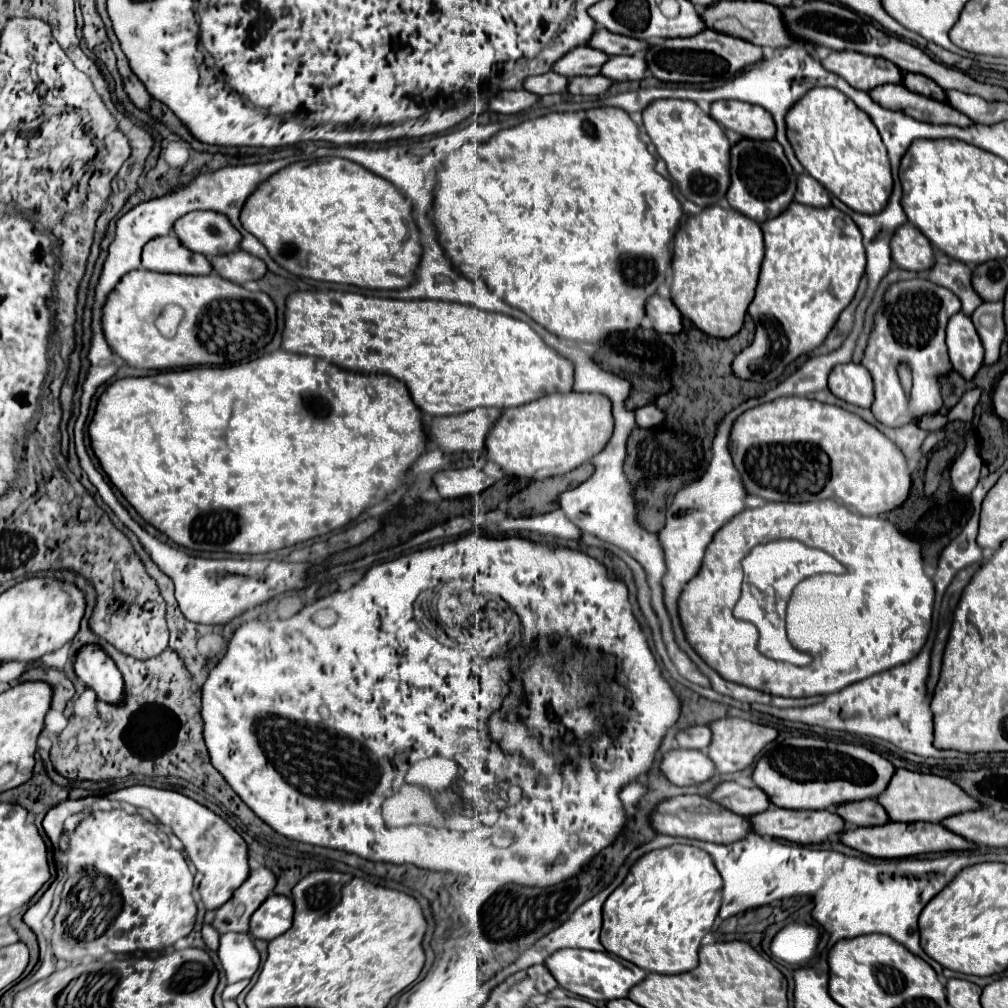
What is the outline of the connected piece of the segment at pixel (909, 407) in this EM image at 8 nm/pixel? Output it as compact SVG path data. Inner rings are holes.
M916 278L888 286L884 308L878 308L874 314L874 328L860 360L874 380L874 402L870 410L878 422L898 428L908 424L912 414L936 414L942 408L938 376L952 370L944 344L944 330L946 322L956 312L960 312L960 300L948 288L928 280ZM900 364L908 364L912 370L910 398L906 398L898 378Z

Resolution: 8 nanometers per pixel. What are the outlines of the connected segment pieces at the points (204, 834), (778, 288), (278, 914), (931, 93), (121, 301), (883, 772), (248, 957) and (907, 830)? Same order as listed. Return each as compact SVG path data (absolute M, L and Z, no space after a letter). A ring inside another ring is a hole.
M150 786L122 788L122 790L116 790L112 794L107 793L103 796L98 796L96 800L99 798L107 798L118 802L120 808L114 809L124 810L124 812L128 813L128 808L132 808L133 814L137 811L140 816L145 820L149 820L149 822L154 823L154 816L162 822L162 832L168 836L172 848L182 851L190 870L194 874L194 878L196 873L201 874L200 872L202 872L202 882L200 881L200 886L198 885L198 892L200 892L200 898L202 898L206 910L216 910L224 902L228 902L232 892L250 876L248 846L246 846L244 838L228 822L224 822L220 816L216 816L206 806L194 802L192 798L188 798L184 794L178 794L174 790L162 790L162 788L150 788ZM184 848L188 850L188 854ZM197 870L200 870L200 872L197 872Z
M792 202L780 216L766 220L764 224L760 224L760 228L764 234L764 260L760 264L756 294L748 306L748 316L756 324L756 336L754 342L736 356L732 370L738 378L744 380L770 382L776 380L794 358L822 344L826 334L832 330L838 314L850 304L864 274L866 256L860 230L850 216L834 206L812 208Z
M270 894L262 902L262 906L252 914L250 934L252 938L272 940L292 926L292 916L294 916L292 900L286 896Z
M904 74L904 82L902 82L908 90L912 92L918 92L922 96L928 96L928 98L934 98L934 100L940 100L940 102L946 102L946 92L934 84L934 80L922 76L922 74Z
M132 270L128 272L116 288L108 294L104 302L102 316L104 338L112 352L116 352L126 364L144 370L170 370L186 366L226 366L238 364L260 352L276 332L276 308L268 294L248 292L246 288L228 282L216 274L208 276L182 276L182 274L160 274L152 270ZM168 304L178 304L184 310L184 318L178 326L176 336L166 338L158 332L156 320Z
M798 736L766 746L752 770L752 782L756 788L766 792L770 804L778 808L834 810L838 804L880 794L886 788L892 772L894 766L866 746Z
M228 932L220 938L218 958L226 970L228 984L238 980L250 980L260 964L260 954L248 934Z
M888 822L882 826L864 826L854 830L844 830L838 834L840 842L844 846L850 846L862 854L874 856L874 858L908 858L928 852L952 852L952 850L968 850L972 844L964 840L962 836L952 834L940 824L896 824Z

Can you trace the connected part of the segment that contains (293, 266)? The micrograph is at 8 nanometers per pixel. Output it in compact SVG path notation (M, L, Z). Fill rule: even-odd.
M320 158L320 160L300 160L294 162L278 172L274 172L268 180L264 180L264 184L258 184L258 190L246 200L242 212L240 212L240 222L242 226L254 234L258 238L258 242L262 242L262 246L268 250L270 258L282 266L284 270L296 274L296 276L304 276L304 278L312 278L312 280L324 280L324 282L336 282L336 284L352 284L358 288L370 288L370 290L400 290L400 288L408 288L414 280L414 270L418 266L420 260L420 242L418 242L418 228L410 218L410 206L408 206L408 218L406 218L406 198L388 182L382 180L380 176L368 172L366 168L362 168L360 164L354 164L352 160L344 160L344 158Z

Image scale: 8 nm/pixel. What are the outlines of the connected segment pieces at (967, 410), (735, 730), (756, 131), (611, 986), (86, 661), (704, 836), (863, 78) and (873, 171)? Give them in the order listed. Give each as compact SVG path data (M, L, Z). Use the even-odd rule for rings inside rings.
M974 388L966 392L961 400L949 411L947 416L943 416L943 422L961 420L966 424L971 424L974 414L974 407L979 402L980 396L980 388Z
M720 718L720 720L710 722L708 728L712 732L712 740L710 740L710 744L704 752L714 762L718 774L732 774L732 772L738 772L738 770L750 766L754 756L768 742L772 742L778 736L778 732L774 728L764 726L764 724L756 724L756 722L750 722L750 720L742 720L742 718Z
M738 100L716 102L710 106L710 116L724 128L730 128L744 138L768 140L776 132L772 116L764 108L748 102Z
M562 948L556 950L546 962L544 966L556 976L558 986L562 986L564 990L588 998L588 1000L614 1000L614 998L624 998L628 994L628 990L638 984L646 974L642 968L638 966L624 966L622 962L618 962L616 958L608 956L606 952L594 952L594 950L572 950L572 948Z
M84 646L76 654L74 670L78 678L96 692L102 702L124 704L124 680L110 656L98 646Z
M686 794L686 796L672 796L654 808L650 814L652 828L658 834L668 834L668 836L684 836L684 838L696 838L696 840L706 840L706 842L722 842L730 844L736 840L742 840L746 834L750 834L750 822L748 816L738 816L732 814L730 810L722 808L720 804L714 804L706 800L704 796L696 794Z
M832 52L828 54L824 60L820 60L820 64L842 76L850 86L858 88L858 90L872 90L880 84L900 84L902 82L902 70L884 60L884 58L874 58L874 56L866 56L860 52Z
M834 88L808 90L786 116L786 136L798 162L832 196L862 214L876 214L892 192L892 172L886 148L872 120Z

